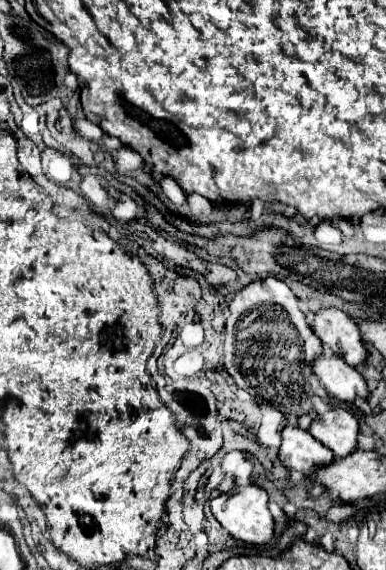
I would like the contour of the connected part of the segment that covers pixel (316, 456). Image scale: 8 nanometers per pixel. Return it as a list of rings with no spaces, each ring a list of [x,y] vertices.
[[[286,427],[282,431],[280,461],[288,469],[314,477],[316,467],[330,465],[334,461],[334,453],[318,443],[308,431],[300,427]]]

